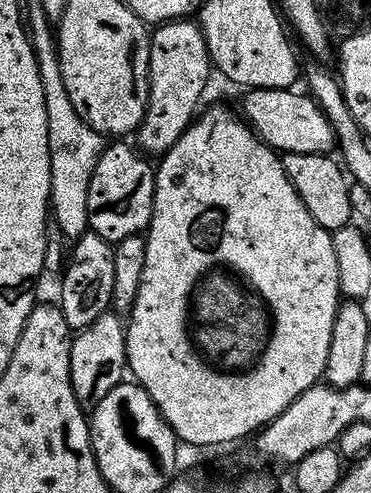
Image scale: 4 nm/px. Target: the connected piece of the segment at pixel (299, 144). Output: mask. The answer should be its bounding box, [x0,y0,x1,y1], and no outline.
[244,88,335,153]

